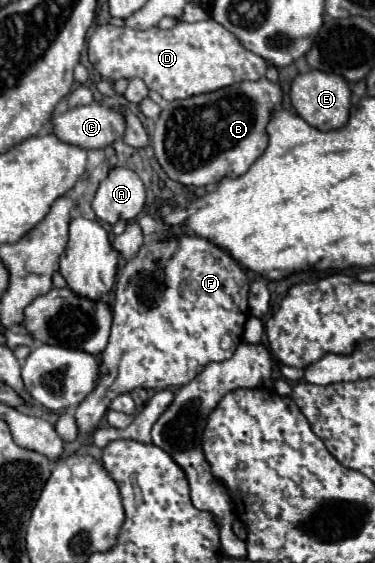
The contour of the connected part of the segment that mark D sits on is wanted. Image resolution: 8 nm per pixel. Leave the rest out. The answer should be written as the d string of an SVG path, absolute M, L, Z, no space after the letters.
M214 19L198 23L178 21L172 29L150 27L146 31L100 25L88 39L88 59L104 79L140 77L148 89L158 91L166 101L188 99L242 81L256 81L268 67L264 61L262 71L262 57L244 49L240 41Z

